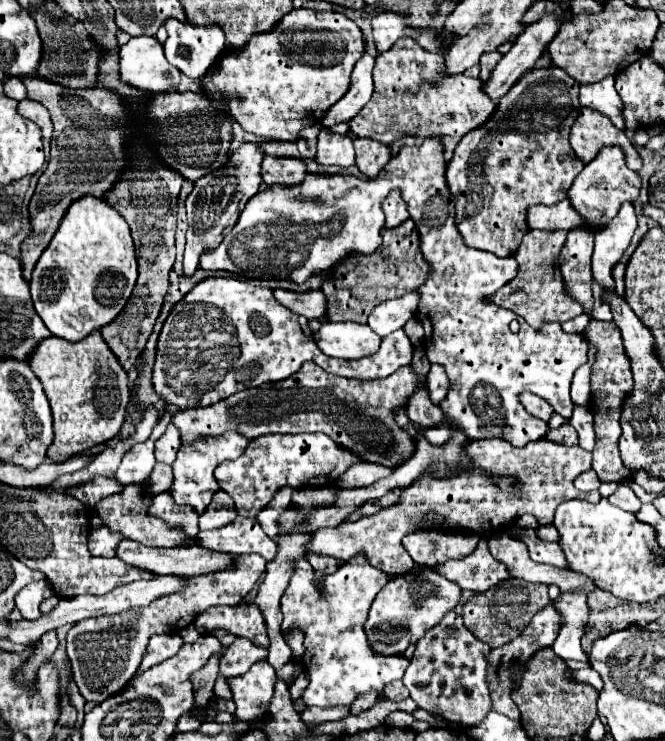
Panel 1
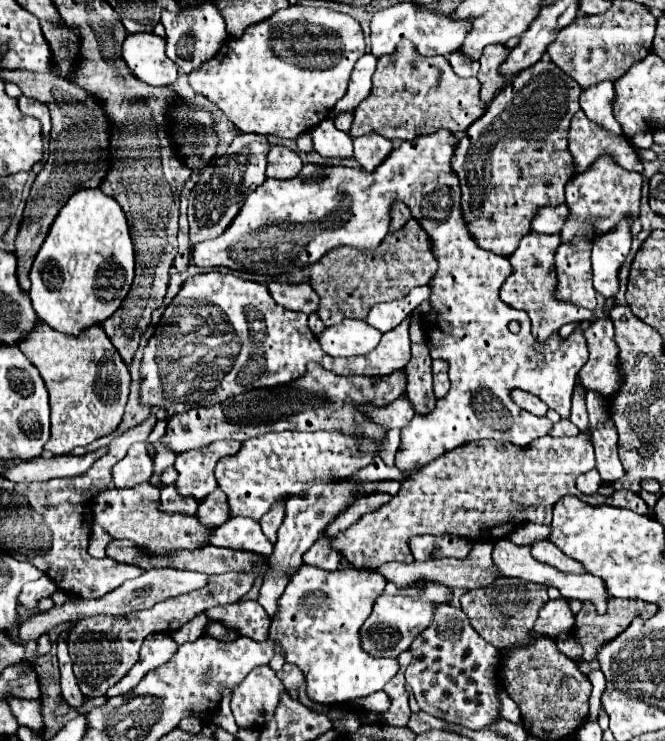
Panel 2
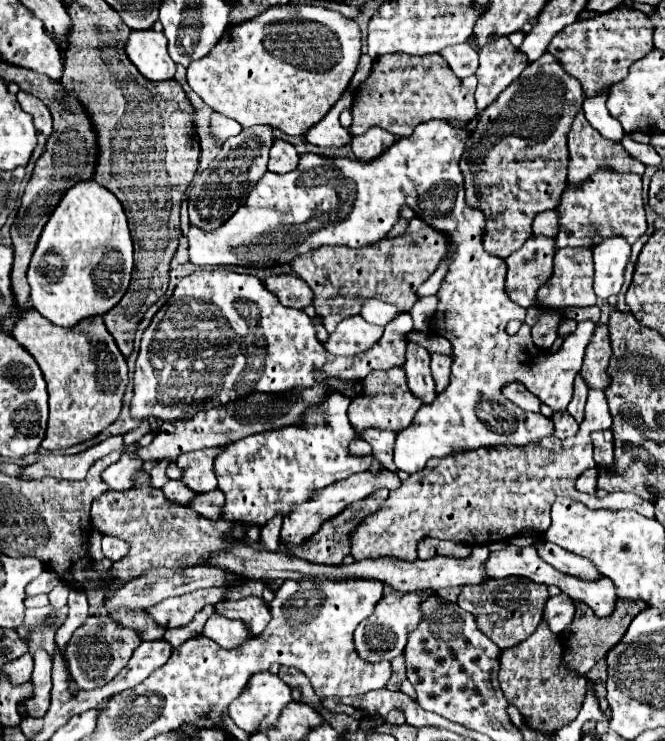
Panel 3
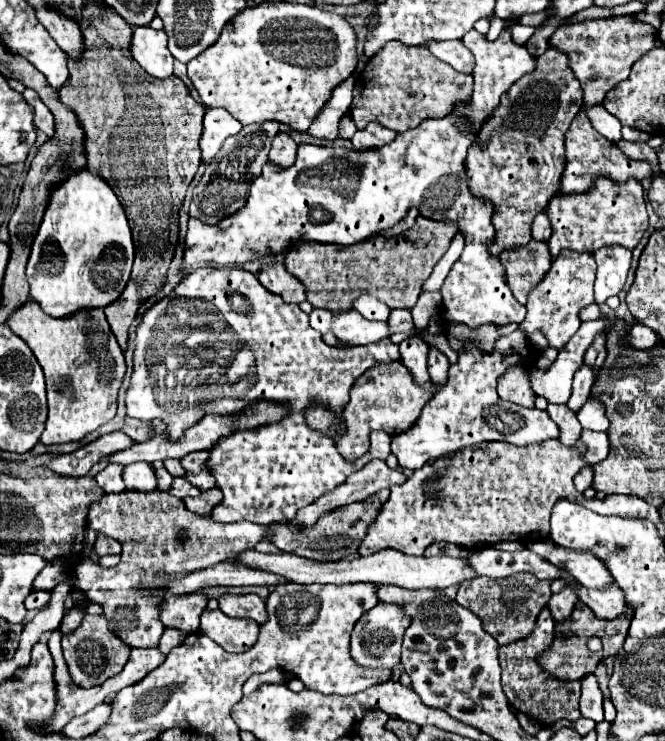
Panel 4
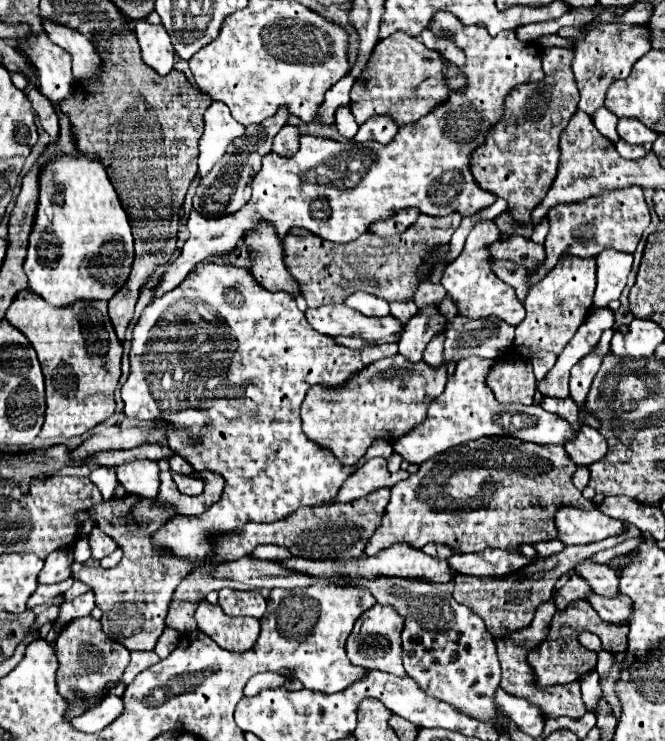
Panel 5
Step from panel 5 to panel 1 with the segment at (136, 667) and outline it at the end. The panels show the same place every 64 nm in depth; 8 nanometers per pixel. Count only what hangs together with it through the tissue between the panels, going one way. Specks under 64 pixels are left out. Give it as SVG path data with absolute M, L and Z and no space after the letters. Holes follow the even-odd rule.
M158 634L158 636L152 636L152 640L148 642L148 648L146 648L146 654L142 658L142 664L138 666L138 672L134 672L132 680L138 678L142 672L146 672L148 668L168 660L170 656L174 656L182 646L182 640L178 634Z

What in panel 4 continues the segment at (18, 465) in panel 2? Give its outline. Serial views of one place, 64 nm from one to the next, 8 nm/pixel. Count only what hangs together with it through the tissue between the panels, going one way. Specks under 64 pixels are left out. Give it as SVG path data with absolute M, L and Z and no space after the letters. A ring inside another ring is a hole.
M122 430L120 432L112 432L106 436L100 436L94 442L88 442L86 446L70 452L70 454L62 454L58 456L52 464L48 464L50 470L64 474L64 476L84 476L90 472L90 468L106 454L110 452L118 452L118 450L126 450L134 444L134 440L130 436L126 436Z

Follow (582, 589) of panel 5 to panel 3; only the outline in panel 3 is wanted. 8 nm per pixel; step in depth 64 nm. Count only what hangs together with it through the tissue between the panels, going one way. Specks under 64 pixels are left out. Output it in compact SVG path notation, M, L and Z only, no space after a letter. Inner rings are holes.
M566 594L550 596L546 602L546 608L544 608L544 618L550 624L550 630L554 634L560 634L572 622L574 610L576 610L576 606L570 596L566 596Z

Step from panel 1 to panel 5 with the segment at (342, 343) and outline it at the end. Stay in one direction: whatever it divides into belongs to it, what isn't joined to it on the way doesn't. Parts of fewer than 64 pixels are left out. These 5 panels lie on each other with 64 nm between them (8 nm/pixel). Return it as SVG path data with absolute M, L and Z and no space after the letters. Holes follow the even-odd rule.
M344 304L320 306L306 310L308 324L328 336L358 336L366 340L384 340L388 336L400 336L404 332L404 324L392 314L376 318L364 316L352 308L344 308Z

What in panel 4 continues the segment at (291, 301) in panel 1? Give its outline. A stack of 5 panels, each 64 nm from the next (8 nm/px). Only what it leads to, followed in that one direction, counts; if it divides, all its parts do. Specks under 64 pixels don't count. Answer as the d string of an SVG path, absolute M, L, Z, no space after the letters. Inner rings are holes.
M274 252L272 258L274 258L274 264L272 264L272 266L264 266L264 268L258 272L260 284L262 284L266 290L270 290L270 292L280 294L286 302L300 304L302 300L306 300L306 292L304 292L302 282L284 268L282 256L278 256L278 254Z

